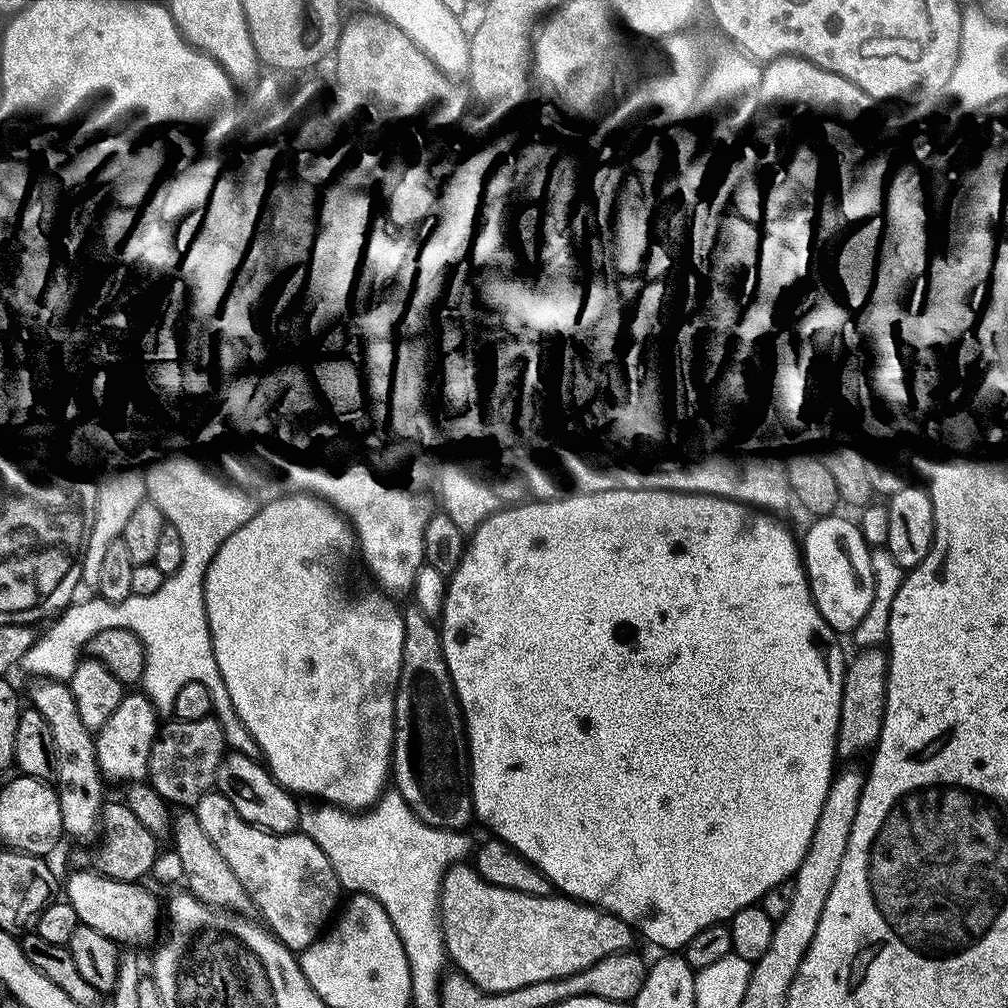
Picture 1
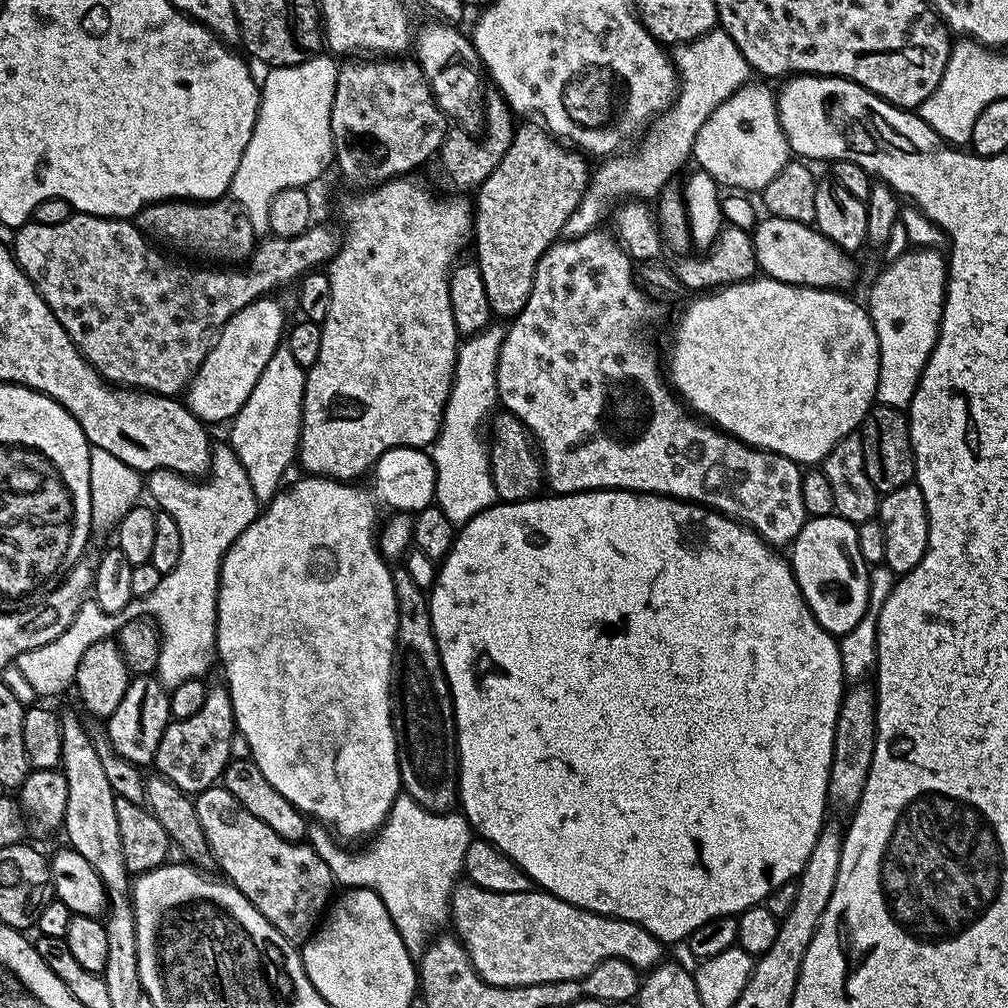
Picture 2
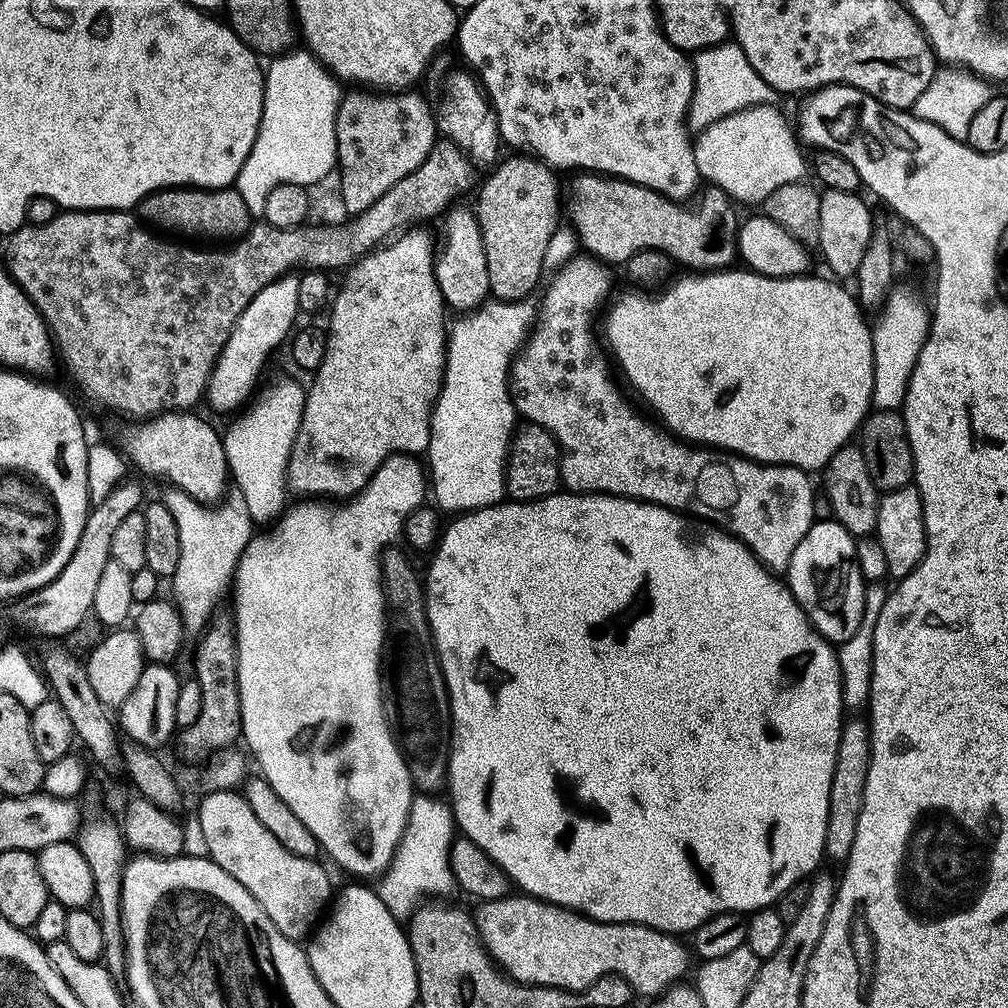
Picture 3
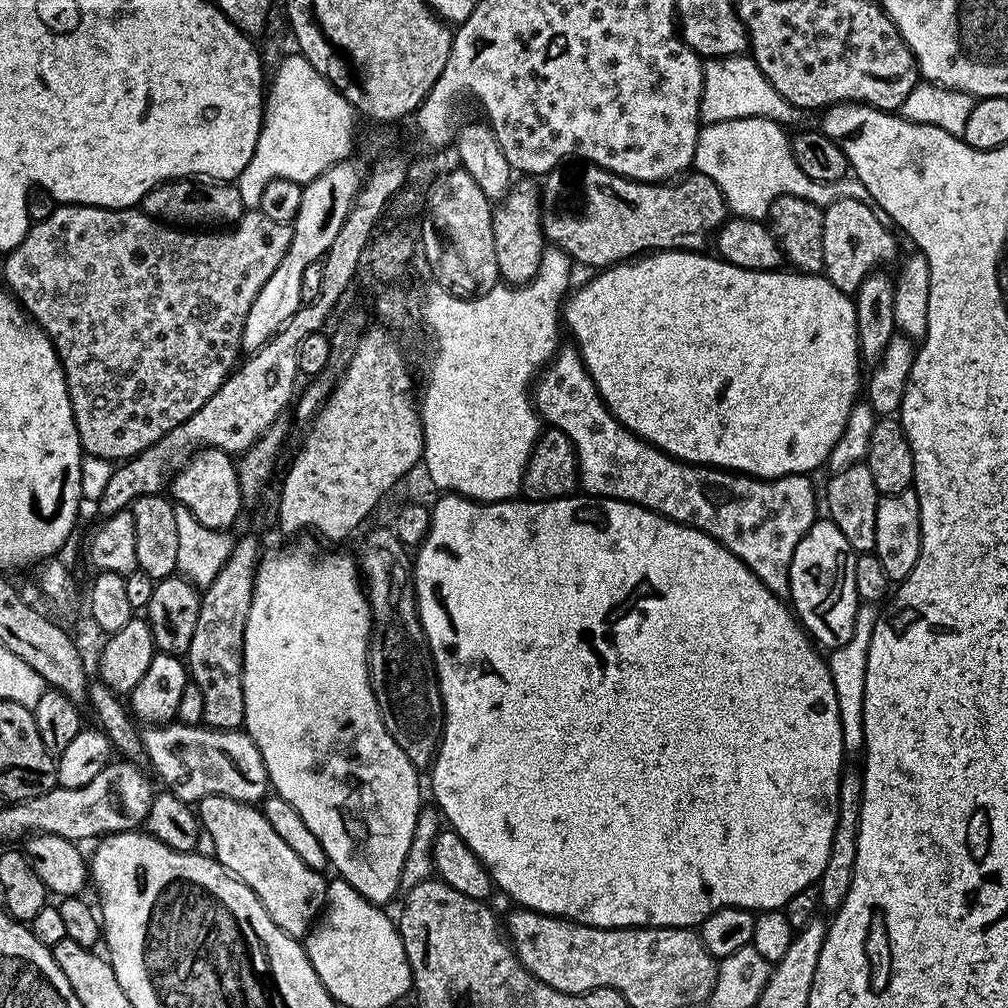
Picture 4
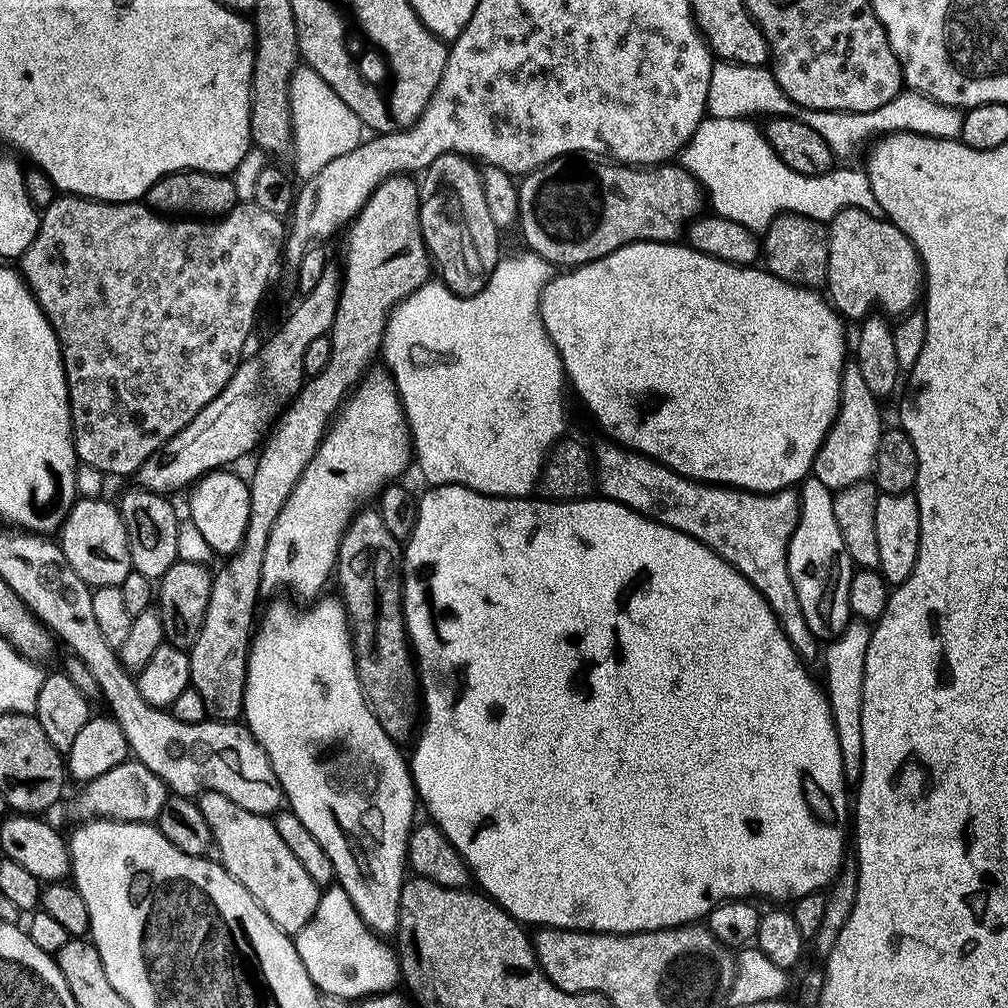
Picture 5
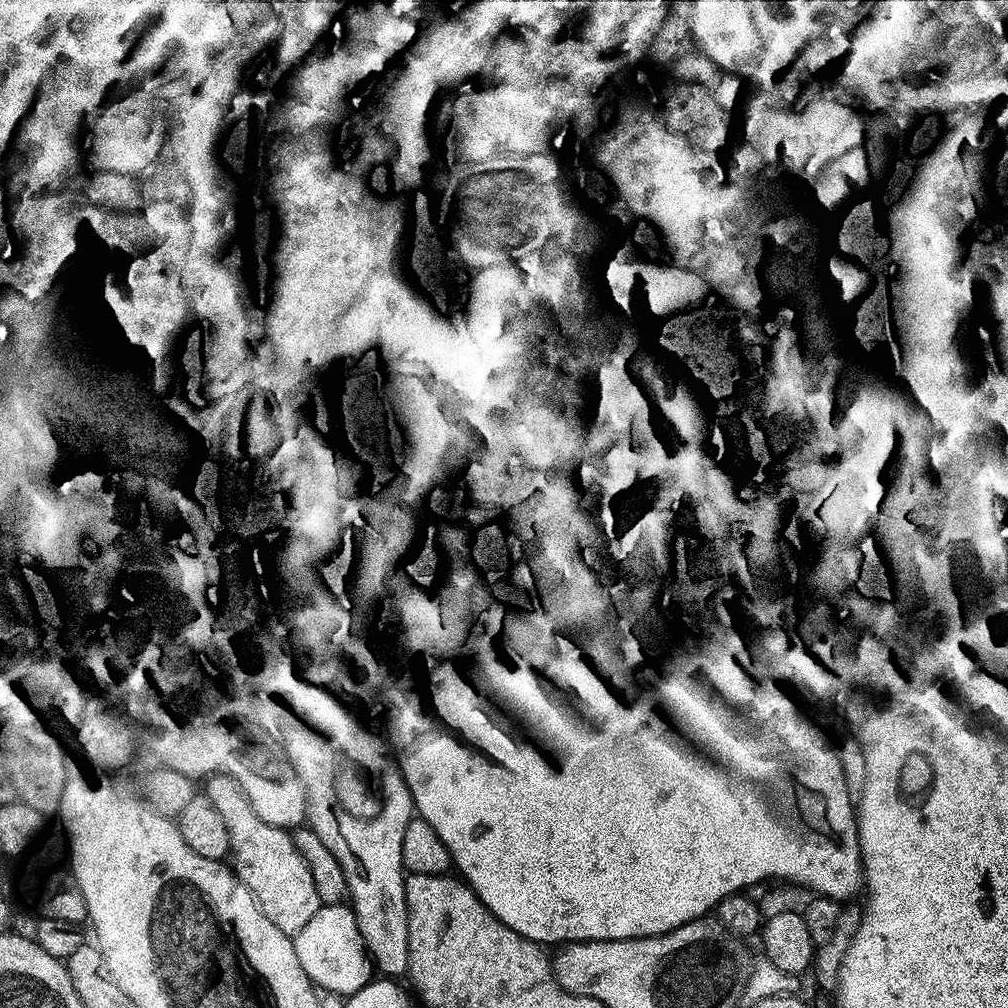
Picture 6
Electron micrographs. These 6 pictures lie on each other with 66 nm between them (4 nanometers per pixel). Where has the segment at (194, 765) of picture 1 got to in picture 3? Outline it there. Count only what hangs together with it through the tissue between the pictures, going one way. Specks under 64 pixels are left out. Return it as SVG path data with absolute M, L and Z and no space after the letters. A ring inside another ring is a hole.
M231 611L212 613L204 631L199 633L196 657L192 660L194 678L202 689L202 711L190 726L179 729L176 748L184 760L203 762L223 748L231 748L241 739L242 706L238 694L238 662L236 661L236 625Z

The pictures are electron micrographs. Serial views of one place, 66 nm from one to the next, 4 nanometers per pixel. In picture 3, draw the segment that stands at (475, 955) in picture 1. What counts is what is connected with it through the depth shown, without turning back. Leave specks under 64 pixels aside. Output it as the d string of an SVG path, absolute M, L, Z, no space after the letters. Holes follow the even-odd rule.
M509 894L497 900L485 900L474 912L474 928L484 949L505 976L520 984L539 984L542 988L564 988L567 992L583 992L603 976L621 976L637 997L655 998L681 983L688 972L690 948L679 935L659 932L641 924L607 924L591 920L570 908L547 904L534 896Z

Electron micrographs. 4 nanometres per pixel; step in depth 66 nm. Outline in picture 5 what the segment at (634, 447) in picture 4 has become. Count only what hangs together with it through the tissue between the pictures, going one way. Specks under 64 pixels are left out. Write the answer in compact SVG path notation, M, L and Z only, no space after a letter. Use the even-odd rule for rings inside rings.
M604 442L600 449L595 449L594 480L601 497L617 500L627 508L641 512L649 520L658 520L674 530L690 534L695 540L701 540L710 550L718 553L764 595L782 630L788 635L788 641L801 657L809 658L808 656L815 654L818 637L810 630L810 626L806 626L806 618L802 614L802 606L798 602L798 594L794 590L794 582L788 569L788 543L800 521L799 491L746 492L718 484L705 484L688 476L679 476L673 468L667 468L650 456L642 456L639 452L622 448L615 442Z

